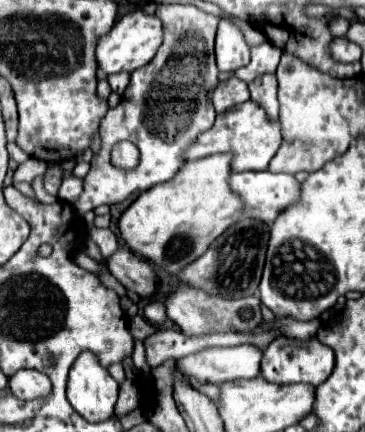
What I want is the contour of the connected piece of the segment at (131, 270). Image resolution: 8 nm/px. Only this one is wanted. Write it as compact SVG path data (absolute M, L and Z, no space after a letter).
M118 248L106 260L112 276L128 290L134 290L138 296L148 298L156 290L156 274L152 266L126 248Z

